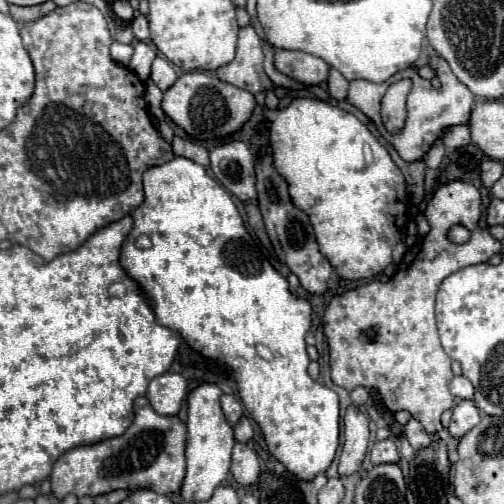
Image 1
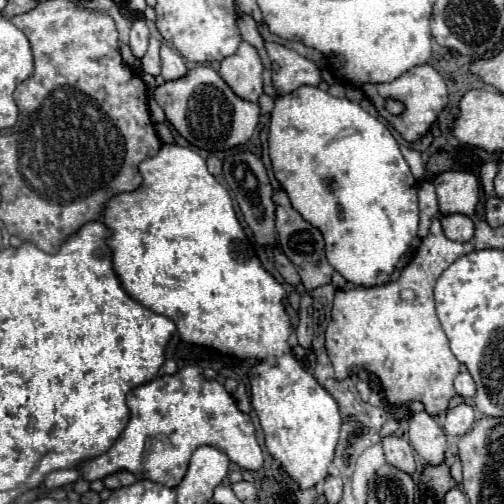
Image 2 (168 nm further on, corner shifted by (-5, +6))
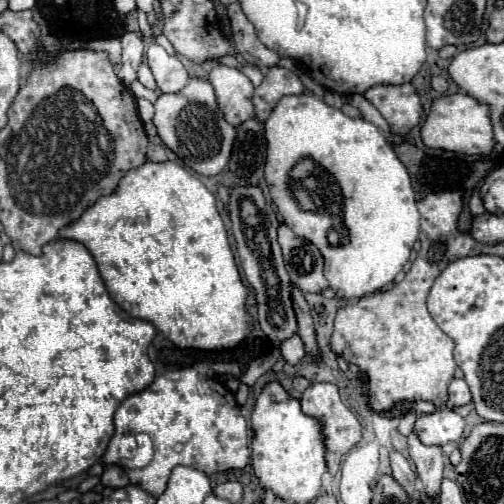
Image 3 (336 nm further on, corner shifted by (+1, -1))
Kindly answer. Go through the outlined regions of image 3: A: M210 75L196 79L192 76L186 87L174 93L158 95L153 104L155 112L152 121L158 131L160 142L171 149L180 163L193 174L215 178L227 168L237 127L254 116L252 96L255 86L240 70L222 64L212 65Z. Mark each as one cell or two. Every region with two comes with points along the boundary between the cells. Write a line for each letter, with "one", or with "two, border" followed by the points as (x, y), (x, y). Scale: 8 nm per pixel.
A: two, border (205, 76), (213, 88), (216, 103), (221, 114), (236, 128)

